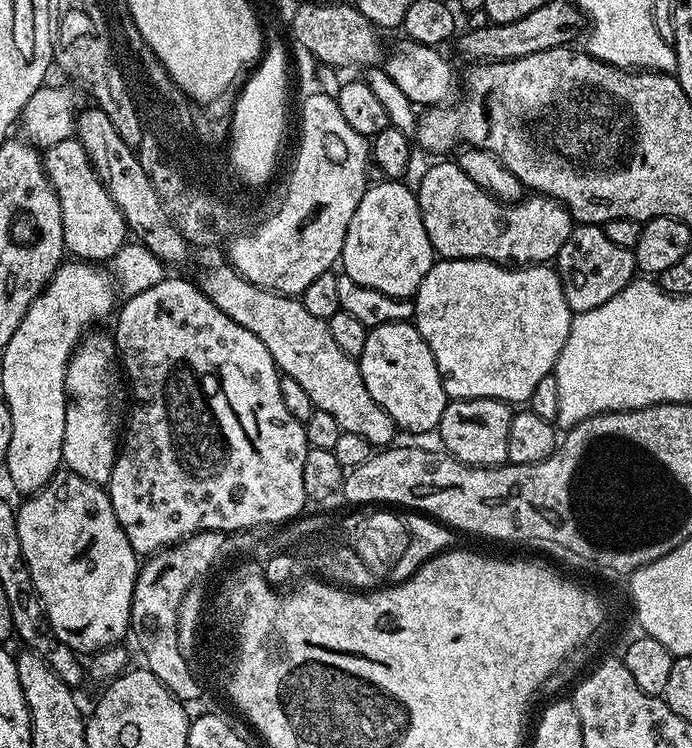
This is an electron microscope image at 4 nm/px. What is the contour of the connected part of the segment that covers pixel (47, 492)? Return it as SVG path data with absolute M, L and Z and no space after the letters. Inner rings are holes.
M61 470L40 489L39 492L33 492L27 497L24 505L19 505L16 513L18 522L18 542L22 542L22 554L26 566L30 570L30 578L40 595L40 603L44 605L44 615L46 617L47 627L51 635L60 640L66 646L70 646L77 654L95 654L104 651L105 648L115 648L121 643L120 640L130 632L132 623L132 595L136 585L136 573L138 571L138 553L130 546L122 526L118 526L118 518L114 514L114 506L110 502L107 491L101 485L94 482L86 482L86 478L78 478L78 474Z

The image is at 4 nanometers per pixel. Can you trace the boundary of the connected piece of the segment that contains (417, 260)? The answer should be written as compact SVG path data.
M396 178L379 182L381 184L373 183L366 188L354 210L354 218L350 218L342 253L342 272L354 278L354 282L362 282L362 286L382 290L382 294L412 298L433 266L432 243L422 222L415 191Z

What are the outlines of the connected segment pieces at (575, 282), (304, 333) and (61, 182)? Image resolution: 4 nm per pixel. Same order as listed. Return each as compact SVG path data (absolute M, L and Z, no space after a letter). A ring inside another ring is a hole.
M577 223L570 238L566 238L562 250L558 250L554 267L560 275L566 302L571 306L573 313L602 306L602 302L614 298L614 294L622 291L638 272L635 251L610 242L599 224Z
M227 262L210 265L204 272L202 287L222 314L234 318L234 322L261 340L281 373L294 378L294 382L310 394L313 408L331 414L341 432L358 434L373 446L388 446L395 441L392 439L398 435L396 423L382 406L378 406L378 402L374 402L370 390L366 390L359 363L338 350L327 320L310 314L303 299L254 286L249 280L243 280Z
M73 138L62 142L54 142L54 146L43 149L42 159L44 161L44 172L52 183L52 189L62 210L62 234L64 235L65 249L71 255L73 252L76 255L73 257L80 262L111 261L112 255L129 239L128 224L124 220L123 214L118 210L118 206L114 206L110 194L105 190L103 182L92 168L90 158L79 139Z

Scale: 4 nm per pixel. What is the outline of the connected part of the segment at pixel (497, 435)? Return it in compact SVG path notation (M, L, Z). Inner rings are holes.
M494 398L449 400L442 410L438 429L443 451L455 460L478 468L495 468L497 464L508 463L506 442L510 438L513 411L513 405Z

